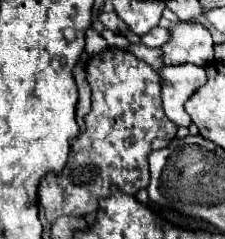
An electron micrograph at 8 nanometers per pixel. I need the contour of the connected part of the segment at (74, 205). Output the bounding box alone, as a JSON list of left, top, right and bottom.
[38,48,176,222]

